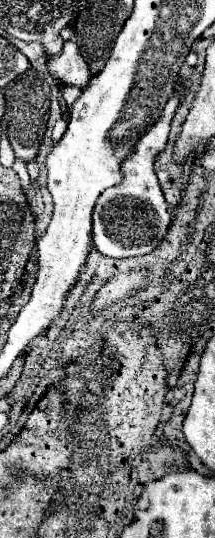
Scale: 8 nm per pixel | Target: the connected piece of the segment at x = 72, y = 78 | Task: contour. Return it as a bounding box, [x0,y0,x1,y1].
[47,40,91,88]

